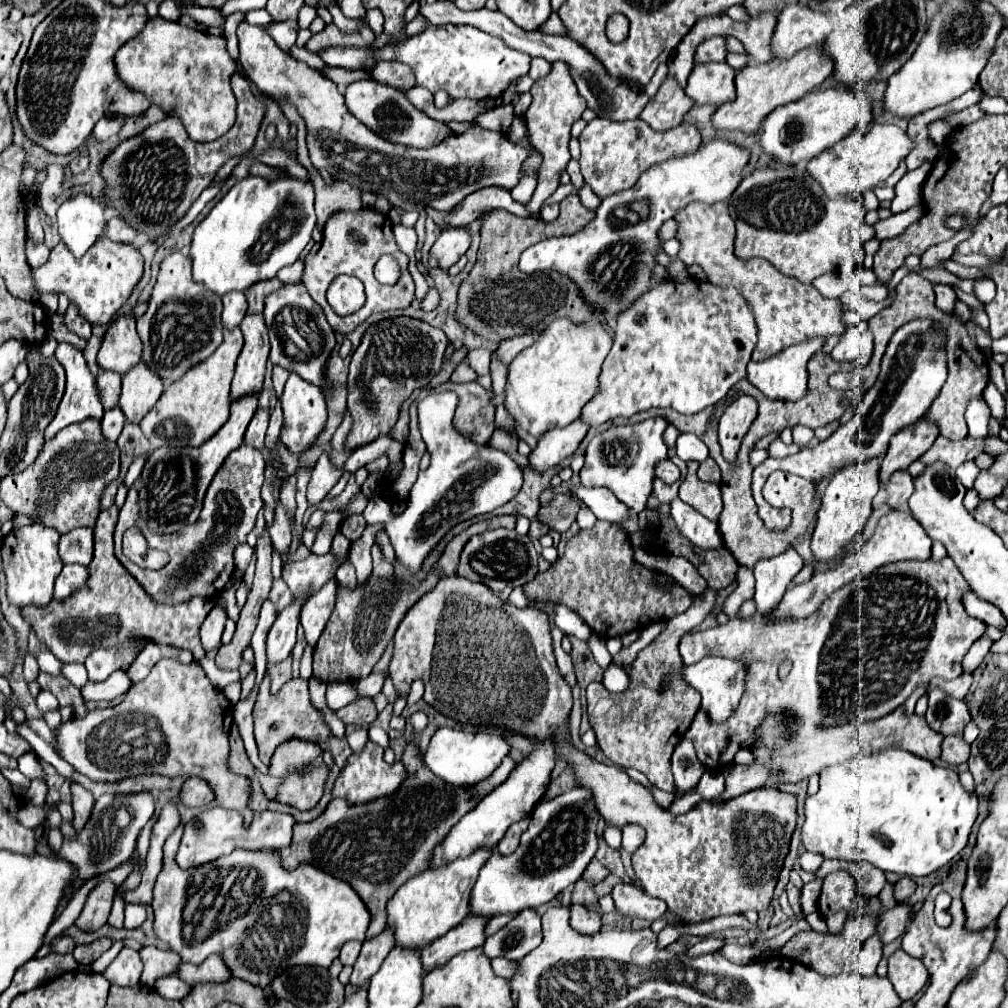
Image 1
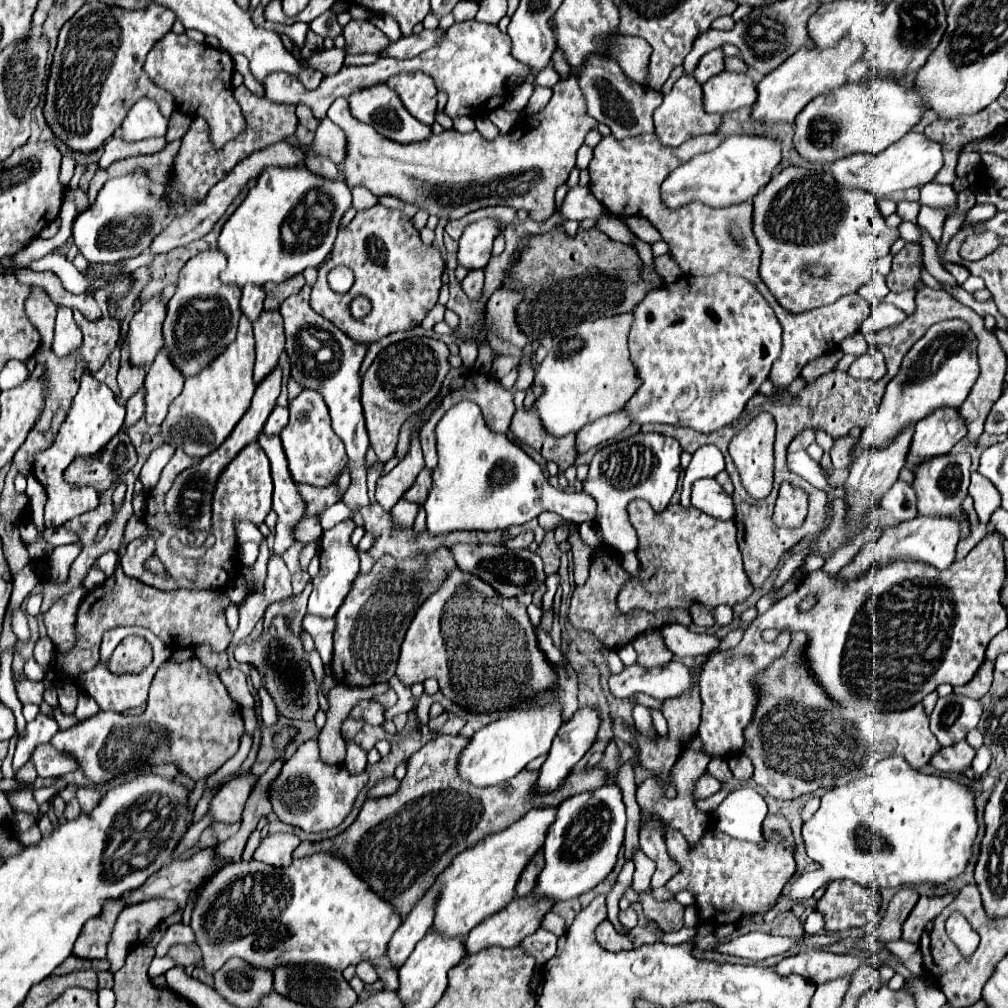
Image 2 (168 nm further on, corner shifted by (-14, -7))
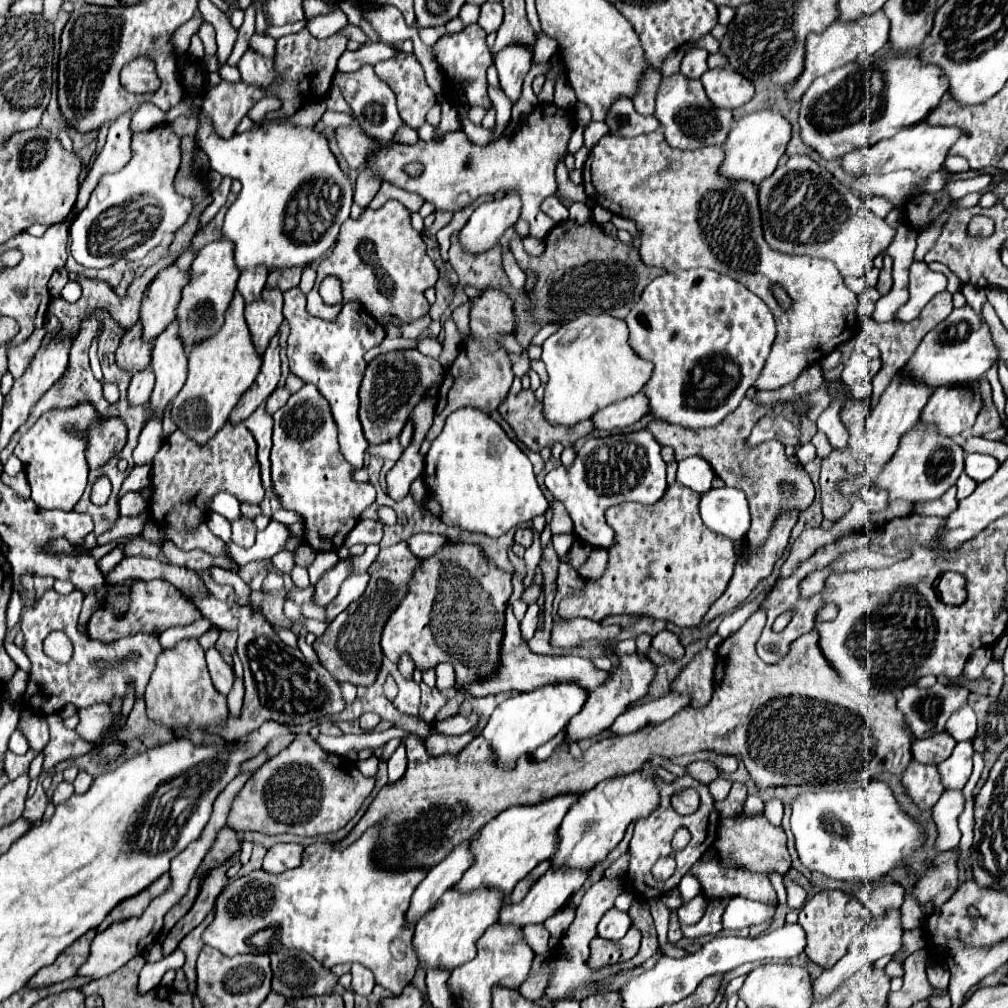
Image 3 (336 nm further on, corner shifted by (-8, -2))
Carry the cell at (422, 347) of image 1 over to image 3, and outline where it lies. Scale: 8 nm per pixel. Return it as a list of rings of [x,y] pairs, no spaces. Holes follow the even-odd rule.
[[[417,348],[393,350],[373,358],[367,364],[367,370],[359,388],[359,398],[361,398],[359,420],[363,424],[367,442],[383,444],[383,442],[389,442],[391,438],[397,438],[403,426],[407,424],[413,406],[423,398],[427,388],[431,388],[433,384],[435,386],[441,384],[443,374],[445,374],[443,366],[429,356],[423,356]]]

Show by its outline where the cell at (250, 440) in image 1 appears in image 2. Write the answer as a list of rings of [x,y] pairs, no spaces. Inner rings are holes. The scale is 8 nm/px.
[[[277,405],[277,407],[271,411],[269,419],[265,421],[263,431],[265,431],[267,435],[277,435],[277,433],[283,429],[283,425],[287,425],[287,417],[289,417],[287,407],[279,407],[279,405]]]

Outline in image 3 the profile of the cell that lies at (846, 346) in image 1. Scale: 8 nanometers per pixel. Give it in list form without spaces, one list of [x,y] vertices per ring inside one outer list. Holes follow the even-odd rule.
[[[857,350],[847,362],[841,372],[841,380],[847,384],[851,396],[857,400],[869,400],[871,394],[871,380],[881,368],[881,358],[869,358],[863,350]]]

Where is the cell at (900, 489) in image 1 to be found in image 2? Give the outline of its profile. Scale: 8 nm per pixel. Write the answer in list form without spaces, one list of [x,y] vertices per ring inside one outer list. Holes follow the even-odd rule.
[[[897,481],[879,501],[883,509],[887,509],[897,521],[907,521],[917,515],[917,505],[915,505],[915,491],[911,489],[909,483]]]

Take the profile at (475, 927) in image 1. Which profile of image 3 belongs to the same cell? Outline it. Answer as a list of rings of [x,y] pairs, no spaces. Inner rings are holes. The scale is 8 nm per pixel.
[[[549,868],[545,876],[541,876],[533,886],[531,890],[527,892],[527,896],[519,902],[519,904],[509,904],[505,902],[499,910],[499,924],[515,924],[519,928],[523,926],[529,926],[529,924],[537,924],[537,922],[545,922],[549,916],[553,916],[555,912],[559,912],[567,902],[569,898],[583,886],[585,878],[589,876],[587,870],[553,870]]]

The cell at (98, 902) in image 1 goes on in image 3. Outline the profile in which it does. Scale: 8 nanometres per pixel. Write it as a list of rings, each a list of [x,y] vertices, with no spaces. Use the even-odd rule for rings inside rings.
[[[97,928],[85,932],[85,936],[77,938],[69,948],[65,948],[65,952],[61,952],[61,956],[51,964],[41,968],[41,972],[37,972],[29,984],[31,986],[49,986],[67,978],[73,978],[77,974],[77,968],[81,968],[81,964],[89,958],[89,946],[91,940],[95,938]]]

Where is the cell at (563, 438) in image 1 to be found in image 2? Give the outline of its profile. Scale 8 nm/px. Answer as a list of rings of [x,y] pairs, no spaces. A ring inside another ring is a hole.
[[[623,411],[605,415],[593,423],[587,423],[579,433],[577,433],[577,441],[579,441],[579,453],[585,453],[587,449],[613,439],[615,435],[619,435],[623,429],[627,429],[631,423],[631,417]]]

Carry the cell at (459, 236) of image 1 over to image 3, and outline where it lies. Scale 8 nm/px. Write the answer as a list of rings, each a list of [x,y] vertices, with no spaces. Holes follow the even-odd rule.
[[[505,194],[505,198],[481,204],[459,230],[459,244],[465,254],[479,256],[491,250],[505,230],[519,220],[521,200],[517,194]]]

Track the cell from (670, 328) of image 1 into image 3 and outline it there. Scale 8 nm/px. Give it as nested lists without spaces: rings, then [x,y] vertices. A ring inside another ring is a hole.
[[[705,268],[677,270],[677,272],[671,272],[671,274],[665,274],[665,276],[659,276],[657,280],[653,280],[645,288],[645,292],[641,294],[639,302],[625,316],[625,322],[629,326],[629,346],[635,350],[637,356],[641,356],[643,360],[653,362],[653,374],[651,374],[649,382],[645,384],[645,388],[641,390],[647,396],[647,400],[649,400],[649,414],[653,414],[657,420],[663,420],[663,422],[669,422],[669,424],[677,424],[677,426],[683,426],[683,428],[713,428],[729,412],[733,412],[741,404],[741,400],[745,398],[747,390],[759,378],[759,374],[761,374],[761,370],[765,366],[765,360],[767,360],[767,356],[771,352],[771,344],[773,344],[773,340],[777,336],[773,314],[769,312],[767,304],[761,298],[757,298],[753,292],[749,292],[741,282],[737,282],[737,280],[725,276],[725,274],[719,274],[715,270],[705,270]]]

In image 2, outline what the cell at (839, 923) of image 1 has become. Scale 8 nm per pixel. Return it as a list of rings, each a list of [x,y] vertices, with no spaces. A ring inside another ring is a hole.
[[[833,881],[817,901],[815,911],[825,919],[825,931],[865,927],[879,913],[879,897],[853,881]]]

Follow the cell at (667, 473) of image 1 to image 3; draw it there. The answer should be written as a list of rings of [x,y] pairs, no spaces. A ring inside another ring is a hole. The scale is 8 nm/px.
[[[711,488],[699,496],[699,510],[707,528],[731,540],[743,538],[749,530],[749,506],[737,488]]]

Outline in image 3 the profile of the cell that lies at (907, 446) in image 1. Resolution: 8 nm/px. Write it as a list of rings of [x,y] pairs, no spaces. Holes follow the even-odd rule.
[[[977,386],[937,388],[921,412],[923,424],[933,424],[941,436],[957,436],[969,430],[981,410]]]

